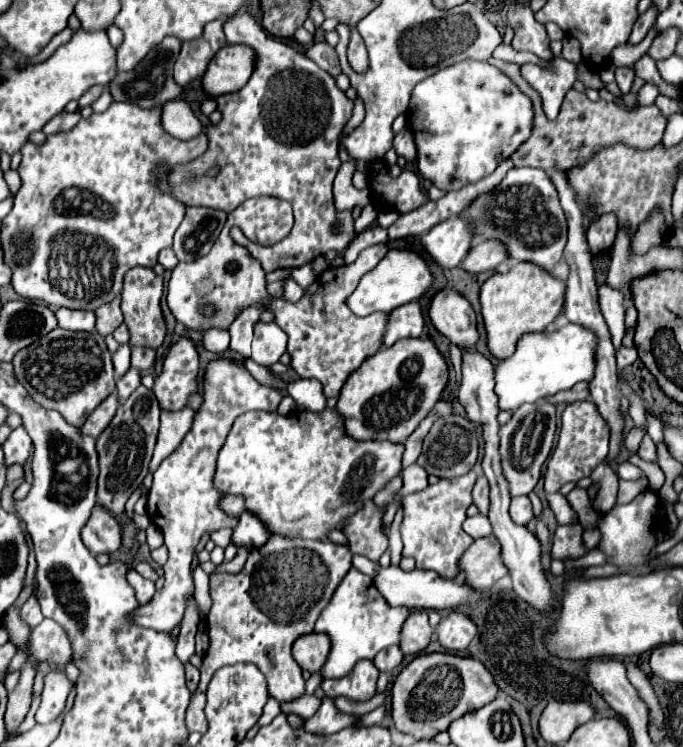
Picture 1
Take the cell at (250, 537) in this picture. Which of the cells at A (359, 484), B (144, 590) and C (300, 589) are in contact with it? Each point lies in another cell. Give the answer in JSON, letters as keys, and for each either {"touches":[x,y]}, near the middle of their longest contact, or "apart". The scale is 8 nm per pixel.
{"A":{"touches":[260,519]},"B":"apart","C":{"touches":[265,541]}}

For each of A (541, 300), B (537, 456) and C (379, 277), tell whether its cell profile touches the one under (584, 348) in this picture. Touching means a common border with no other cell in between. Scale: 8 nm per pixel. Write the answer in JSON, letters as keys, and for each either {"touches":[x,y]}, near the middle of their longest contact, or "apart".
{"A":{"touches":[518,340]},"B":{"touches":[527,402]},"C":"apart"}

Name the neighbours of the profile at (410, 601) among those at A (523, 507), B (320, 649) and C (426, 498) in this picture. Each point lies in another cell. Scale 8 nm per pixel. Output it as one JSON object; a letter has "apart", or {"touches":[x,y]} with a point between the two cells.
{"A":"apart","B":"apart","C":{"touches":[437,573]}}

